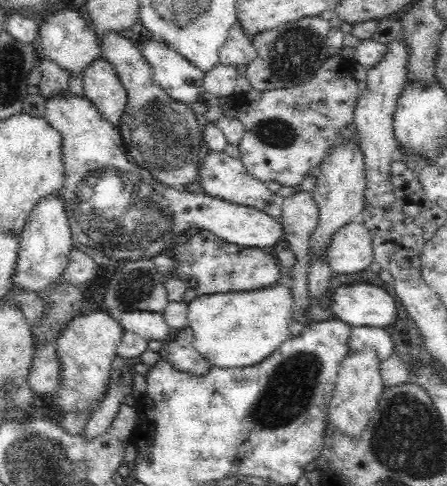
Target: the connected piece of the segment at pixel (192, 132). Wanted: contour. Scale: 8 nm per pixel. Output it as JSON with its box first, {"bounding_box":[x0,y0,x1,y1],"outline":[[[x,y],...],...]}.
{"bounding_box":[100,32,203,189],"outline":[[[111,32],[100,43],[101,55],[117,71],[127,90],[127,107],[119,123],[121,137],[137,165],[153,174],[155,180],[171,187],[186,189],[199,171],[197,156],[203,149],[202,134],[190,105],[171,99],[153,81],[152,69],[137,44],[124,35]]]}

